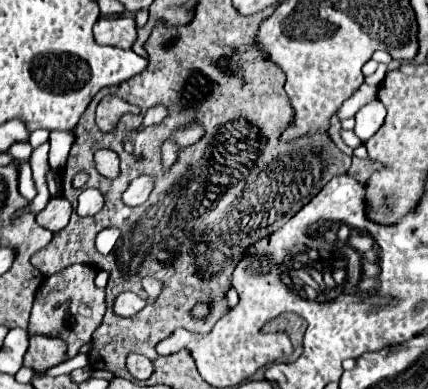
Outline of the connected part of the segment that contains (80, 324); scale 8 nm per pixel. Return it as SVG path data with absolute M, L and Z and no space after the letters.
M85 264L67 266L65 270L45 278L43 286L37 290L35 304L31 310L29 320L29 336L33 334L45 334L45 336L57 336L69 344L67 354L69 358L77 356L79 348L91 340L91 334L101 324L103 314L107 310L105 304L105 288L97 288L93 284L95 268Z

